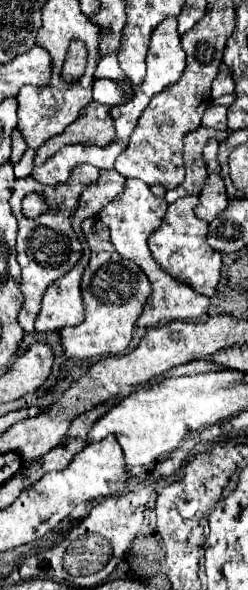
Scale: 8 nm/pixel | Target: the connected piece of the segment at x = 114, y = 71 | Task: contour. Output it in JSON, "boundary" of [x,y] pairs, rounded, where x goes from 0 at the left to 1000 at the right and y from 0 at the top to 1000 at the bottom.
{"boundary":[[[460,92],[427,93],[399,103],[387,122],[379,124],[379,139],[395,132],[444,132],[472,139],[492,139],[500,142],[500,153],[524,156],[516,129],[492,122],[476,108],[472,95]]]}

